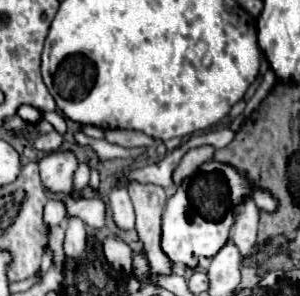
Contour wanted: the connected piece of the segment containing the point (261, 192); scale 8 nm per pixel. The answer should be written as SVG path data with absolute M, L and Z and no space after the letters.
M256 189L252 199L266 213L274 213L274 209L278 209L278 201L274 201L274 197L270 197L270 193L266 193L266 189Z

